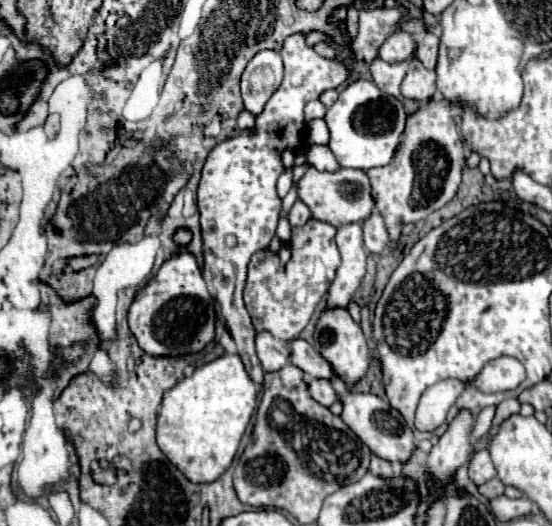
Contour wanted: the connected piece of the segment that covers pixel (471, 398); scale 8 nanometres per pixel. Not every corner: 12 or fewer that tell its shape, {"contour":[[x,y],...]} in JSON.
{"contour":[[468,388],[458,396],[444,426],[434,430],[442,436],[460,410],[478,416],[482,408],[516,398],[522,390],[508,394],[482,394]]}

